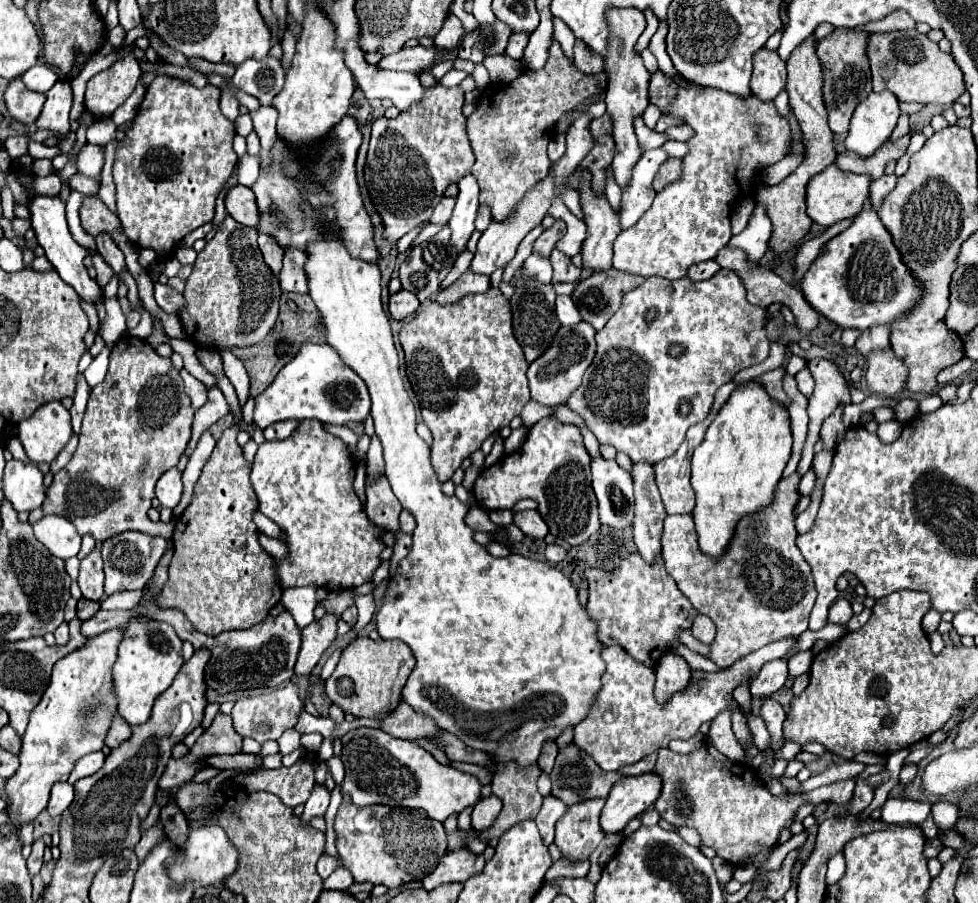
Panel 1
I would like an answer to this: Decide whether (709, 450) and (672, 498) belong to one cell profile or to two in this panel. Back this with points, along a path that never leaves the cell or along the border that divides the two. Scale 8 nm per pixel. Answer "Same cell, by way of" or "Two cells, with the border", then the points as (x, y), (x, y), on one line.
Two cells, with the border (692, 513), (696, 506), (696, 498), (691, 484), (691, 458), (695, 448), (703, 442), (705, 432), (711, 425), (711, 422), (713, 422), (715, 414)

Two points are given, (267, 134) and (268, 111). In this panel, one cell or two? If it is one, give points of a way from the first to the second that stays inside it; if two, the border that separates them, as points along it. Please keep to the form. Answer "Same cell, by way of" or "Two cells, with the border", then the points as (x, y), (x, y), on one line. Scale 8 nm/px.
Same cell, by way of (270, 123)

